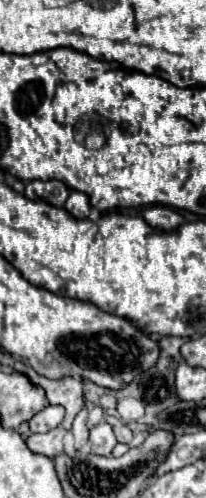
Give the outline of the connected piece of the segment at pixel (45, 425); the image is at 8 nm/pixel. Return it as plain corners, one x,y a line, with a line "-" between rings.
46,406
30,420
32,432
48,432
56,426
60,426
64,420
64,408
62,406

